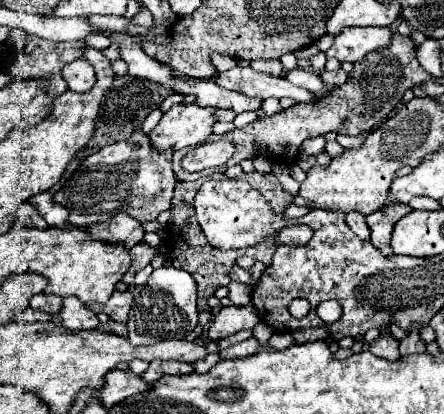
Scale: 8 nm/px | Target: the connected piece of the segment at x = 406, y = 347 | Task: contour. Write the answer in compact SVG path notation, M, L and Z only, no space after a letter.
M417 327L411 329L409 337L401 339L401 343L399 343L399 351L403 357L414 353L420 354L426 352L426 344L419 339L419 329L417 329Z

